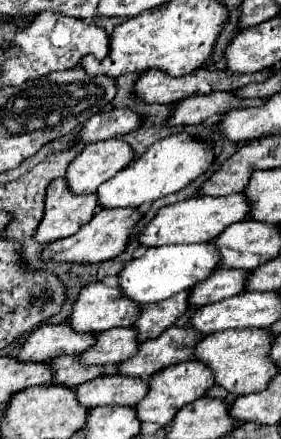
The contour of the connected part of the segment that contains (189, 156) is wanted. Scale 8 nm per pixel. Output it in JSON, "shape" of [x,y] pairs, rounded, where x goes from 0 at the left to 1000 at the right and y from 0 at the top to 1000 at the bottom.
{"shape":[[[626,305],[562,319],[541,328],[498,360],[484,360],[463,378],[427,387],[406,405],[356,419],[342,433],[349,465],[363,474],[491,474],[512,460],[548,460],[577,446],[648,433],[662,419],[698,410],[719,392],[747,383],[762,364],[754,333],[676,314],[669,305]]]}

